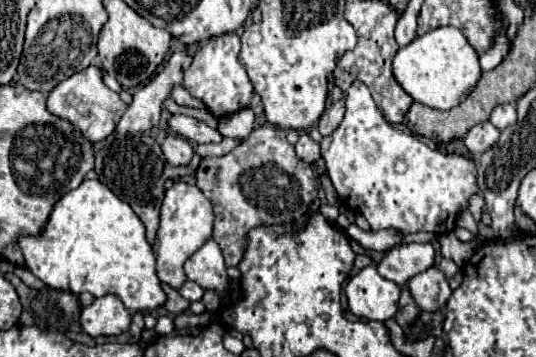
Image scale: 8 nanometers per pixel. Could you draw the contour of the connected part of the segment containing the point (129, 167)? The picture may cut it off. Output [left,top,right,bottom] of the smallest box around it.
[94,133,194,243]

